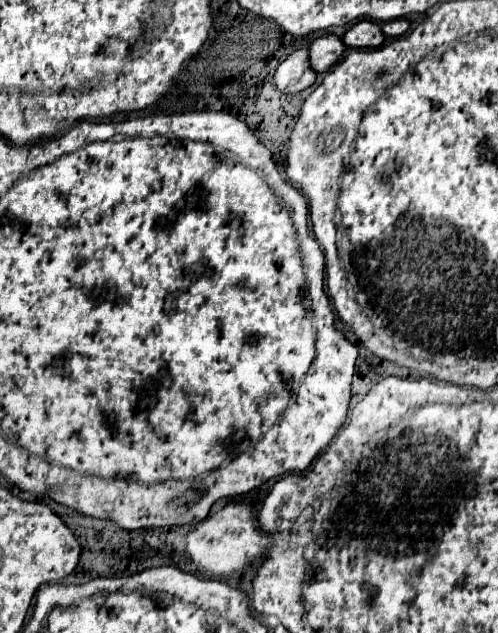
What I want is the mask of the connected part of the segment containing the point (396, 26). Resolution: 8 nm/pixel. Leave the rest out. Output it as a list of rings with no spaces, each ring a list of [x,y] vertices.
[[[394,19],[388,23],[382,23],[382,31],[386,37],[400,37],[406,33],[406,29],[410,27],[408,19]]]

